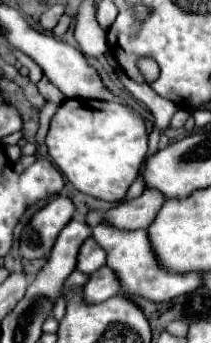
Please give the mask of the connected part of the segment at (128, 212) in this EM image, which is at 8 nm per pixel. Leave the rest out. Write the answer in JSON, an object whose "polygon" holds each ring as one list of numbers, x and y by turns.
{"polygon":[[145,189,137,199,125,201,119,207,105,213,107,221,119,229,135,231,135,229,147,229,153,219,157,217,159,209,165,203,165,195,157,189]]}

